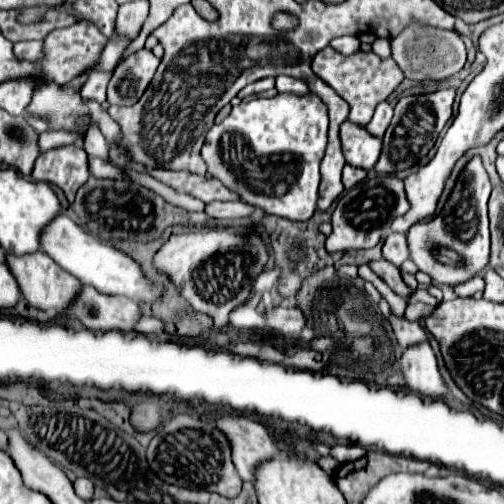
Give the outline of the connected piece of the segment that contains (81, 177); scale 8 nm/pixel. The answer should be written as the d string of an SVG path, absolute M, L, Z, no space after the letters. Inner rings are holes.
M81 144L49 150L37 158L31 176L33 180L57 184L65 192L67 200L73 202L77 188L89 178L87 152Z

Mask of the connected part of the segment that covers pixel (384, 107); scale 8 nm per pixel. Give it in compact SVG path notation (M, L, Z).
M381 102L377 108L375 108L375 114L371 118L371 122L367 124L367 130L373 134L373 136L383 136L389 122L393 118L393 106L389 102Z

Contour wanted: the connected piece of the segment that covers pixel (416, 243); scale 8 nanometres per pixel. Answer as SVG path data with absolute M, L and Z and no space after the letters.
M473 156L457 176L453 192L443 210L429 222L413 224L407 232L409 258L417 268L433 278L437 284L461 284L479 274L489 262L489 218L487 200L491 194L491 180L479 156Z

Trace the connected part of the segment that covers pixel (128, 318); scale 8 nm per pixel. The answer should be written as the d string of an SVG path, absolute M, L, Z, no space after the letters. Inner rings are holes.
M83 286L83 296L77 300L75 314L71 312L71 318L81 320L85 328L103 332L113 328L121 332L135 332L141 316L137 302L123 296L101 294L91 286Z

